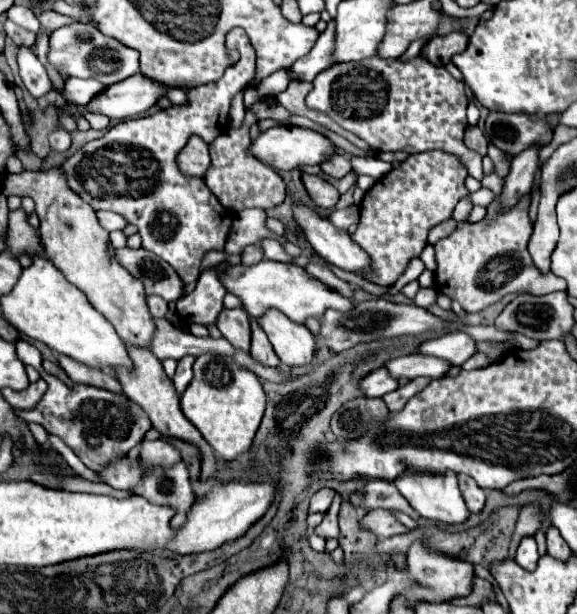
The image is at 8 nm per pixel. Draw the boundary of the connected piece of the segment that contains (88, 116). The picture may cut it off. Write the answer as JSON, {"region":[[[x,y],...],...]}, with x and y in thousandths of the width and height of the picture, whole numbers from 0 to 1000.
{"region":[[[135,173],[142,189],[154,199],[159,210],[182,212],[189,205],[191,194],[185,189],[153,182],[146,173]]]}

